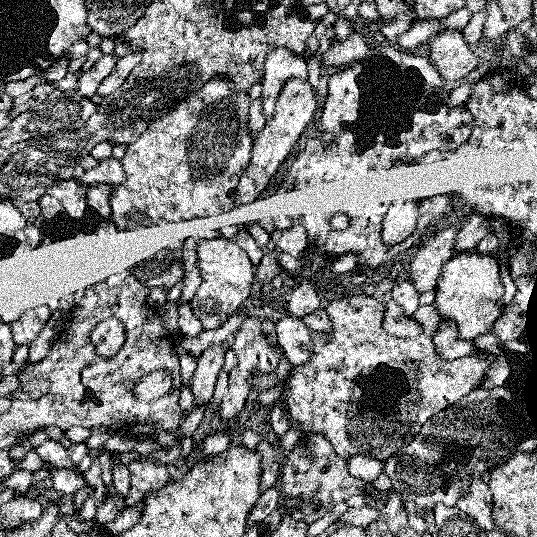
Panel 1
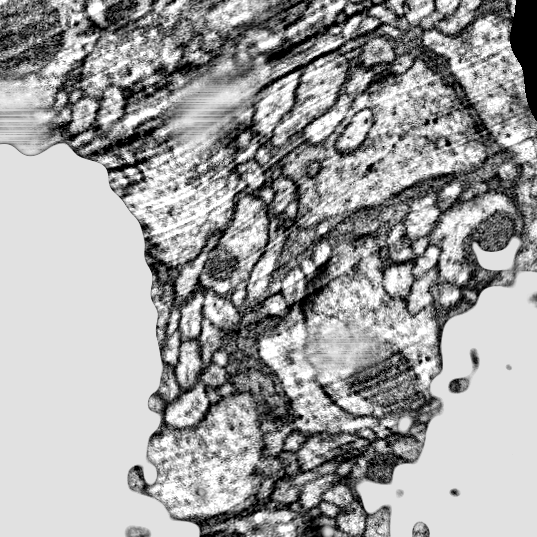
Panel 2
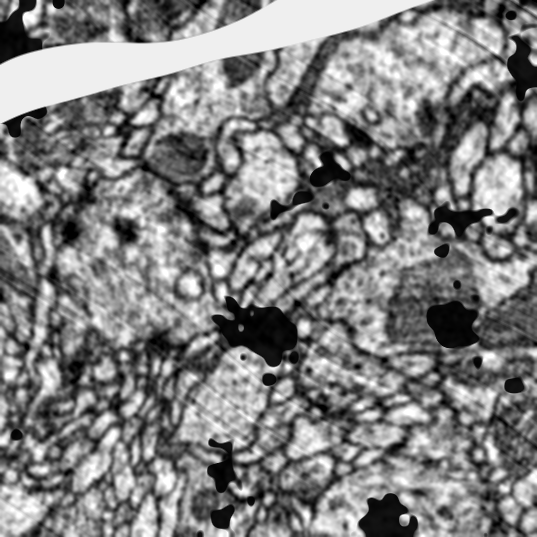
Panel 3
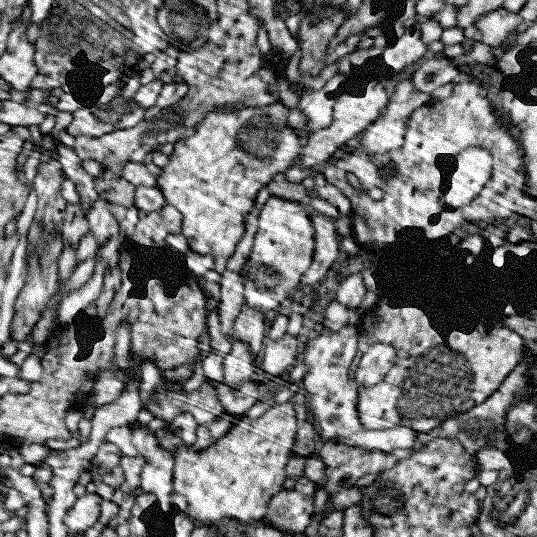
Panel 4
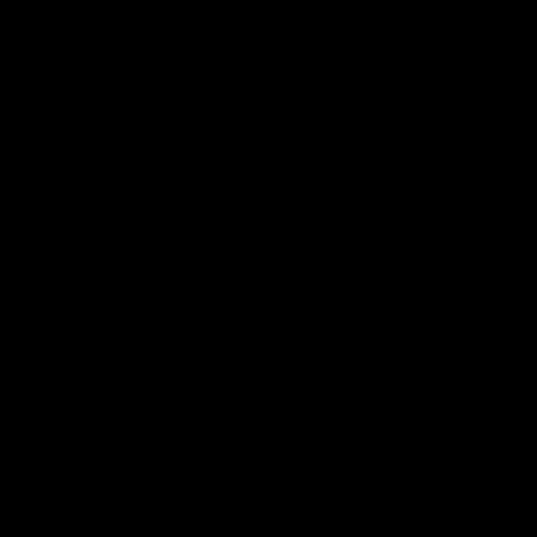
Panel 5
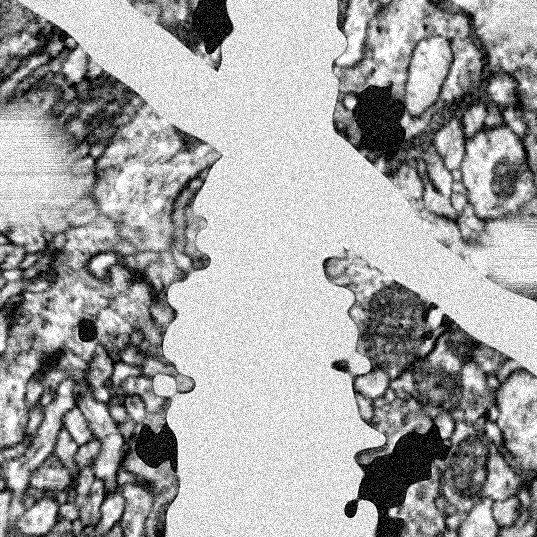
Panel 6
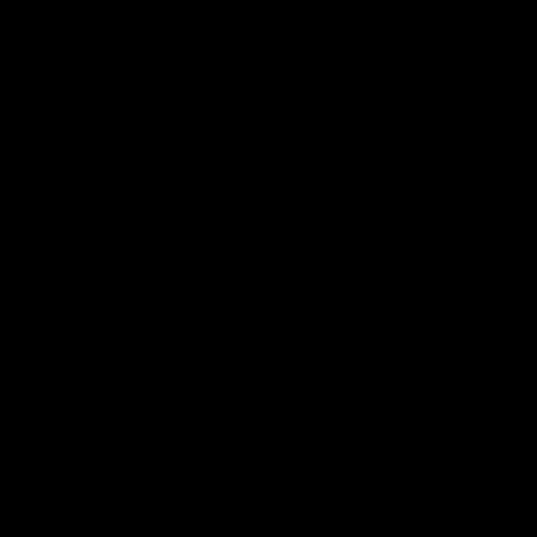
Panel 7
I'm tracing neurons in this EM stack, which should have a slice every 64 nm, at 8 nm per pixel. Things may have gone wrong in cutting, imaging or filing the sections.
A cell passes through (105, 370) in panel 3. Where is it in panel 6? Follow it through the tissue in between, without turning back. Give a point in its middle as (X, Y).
(106, 465)

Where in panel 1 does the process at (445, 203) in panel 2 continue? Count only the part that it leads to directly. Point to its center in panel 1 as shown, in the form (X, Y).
(476, 228)

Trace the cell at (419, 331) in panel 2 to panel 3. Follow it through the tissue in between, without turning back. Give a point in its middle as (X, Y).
(416, 295)

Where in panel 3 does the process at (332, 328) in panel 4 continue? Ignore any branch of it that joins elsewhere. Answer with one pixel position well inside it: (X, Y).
(348, 233)

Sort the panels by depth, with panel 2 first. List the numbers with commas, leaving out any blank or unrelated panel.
2, 4, 6, 1, 3

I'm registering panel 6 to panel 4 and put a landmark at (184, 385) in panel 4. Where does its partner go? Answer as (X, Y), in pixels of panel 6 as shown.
(132, 368)

